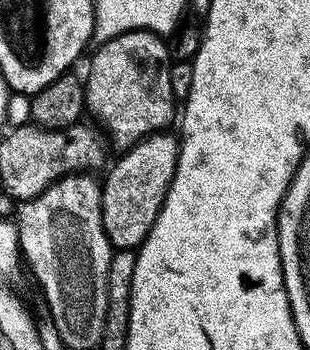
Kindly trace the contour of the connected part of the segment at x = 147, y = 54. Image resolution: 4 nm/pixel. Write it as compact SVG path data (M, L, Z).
M132 31L97 48L98 54L90 61L90 78L84 81L86 107L89 116L94 116L93 120L104 130L109 144L125 151L167 132L176 121L170 74L172 49L167 38L148 31Z

